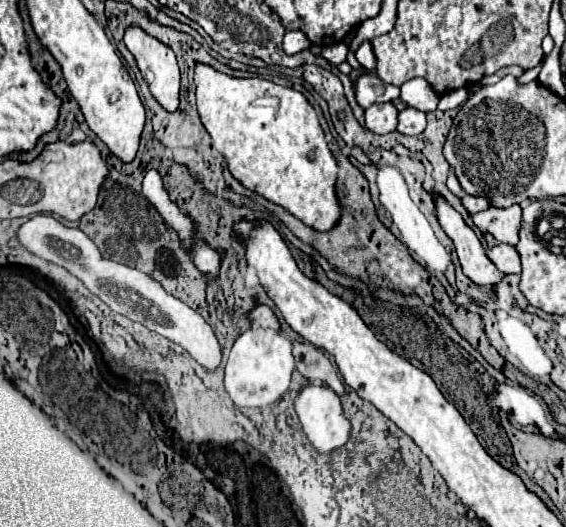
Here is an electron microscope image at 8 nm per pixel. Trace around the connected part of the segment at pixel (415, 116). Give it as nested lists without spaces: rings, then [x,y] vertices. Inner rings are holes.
[[[406,108],[398,116],[398,132],[408,134],[408,136],[418,136],[426,128],[426,114],[416,110],[416,108]]]

